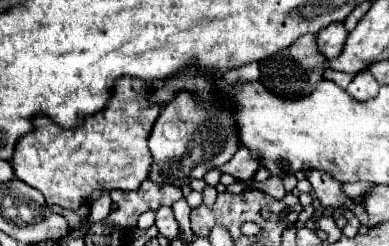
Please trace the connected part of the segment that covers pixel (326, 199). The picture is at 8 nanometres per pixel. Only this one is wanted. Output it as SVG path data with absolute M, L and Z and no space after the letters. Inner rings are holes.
M306 169L302 171L304 177L310 181L318 201L322 203L322 207L330 207L330 209L348 209L356 215L356 219L364 225L364 221L368 221L364 217L364 205L356 203L352 197L348 197L342 189L342 183L336 181L334 177L328 177L326 173L320 173L320 169Z

